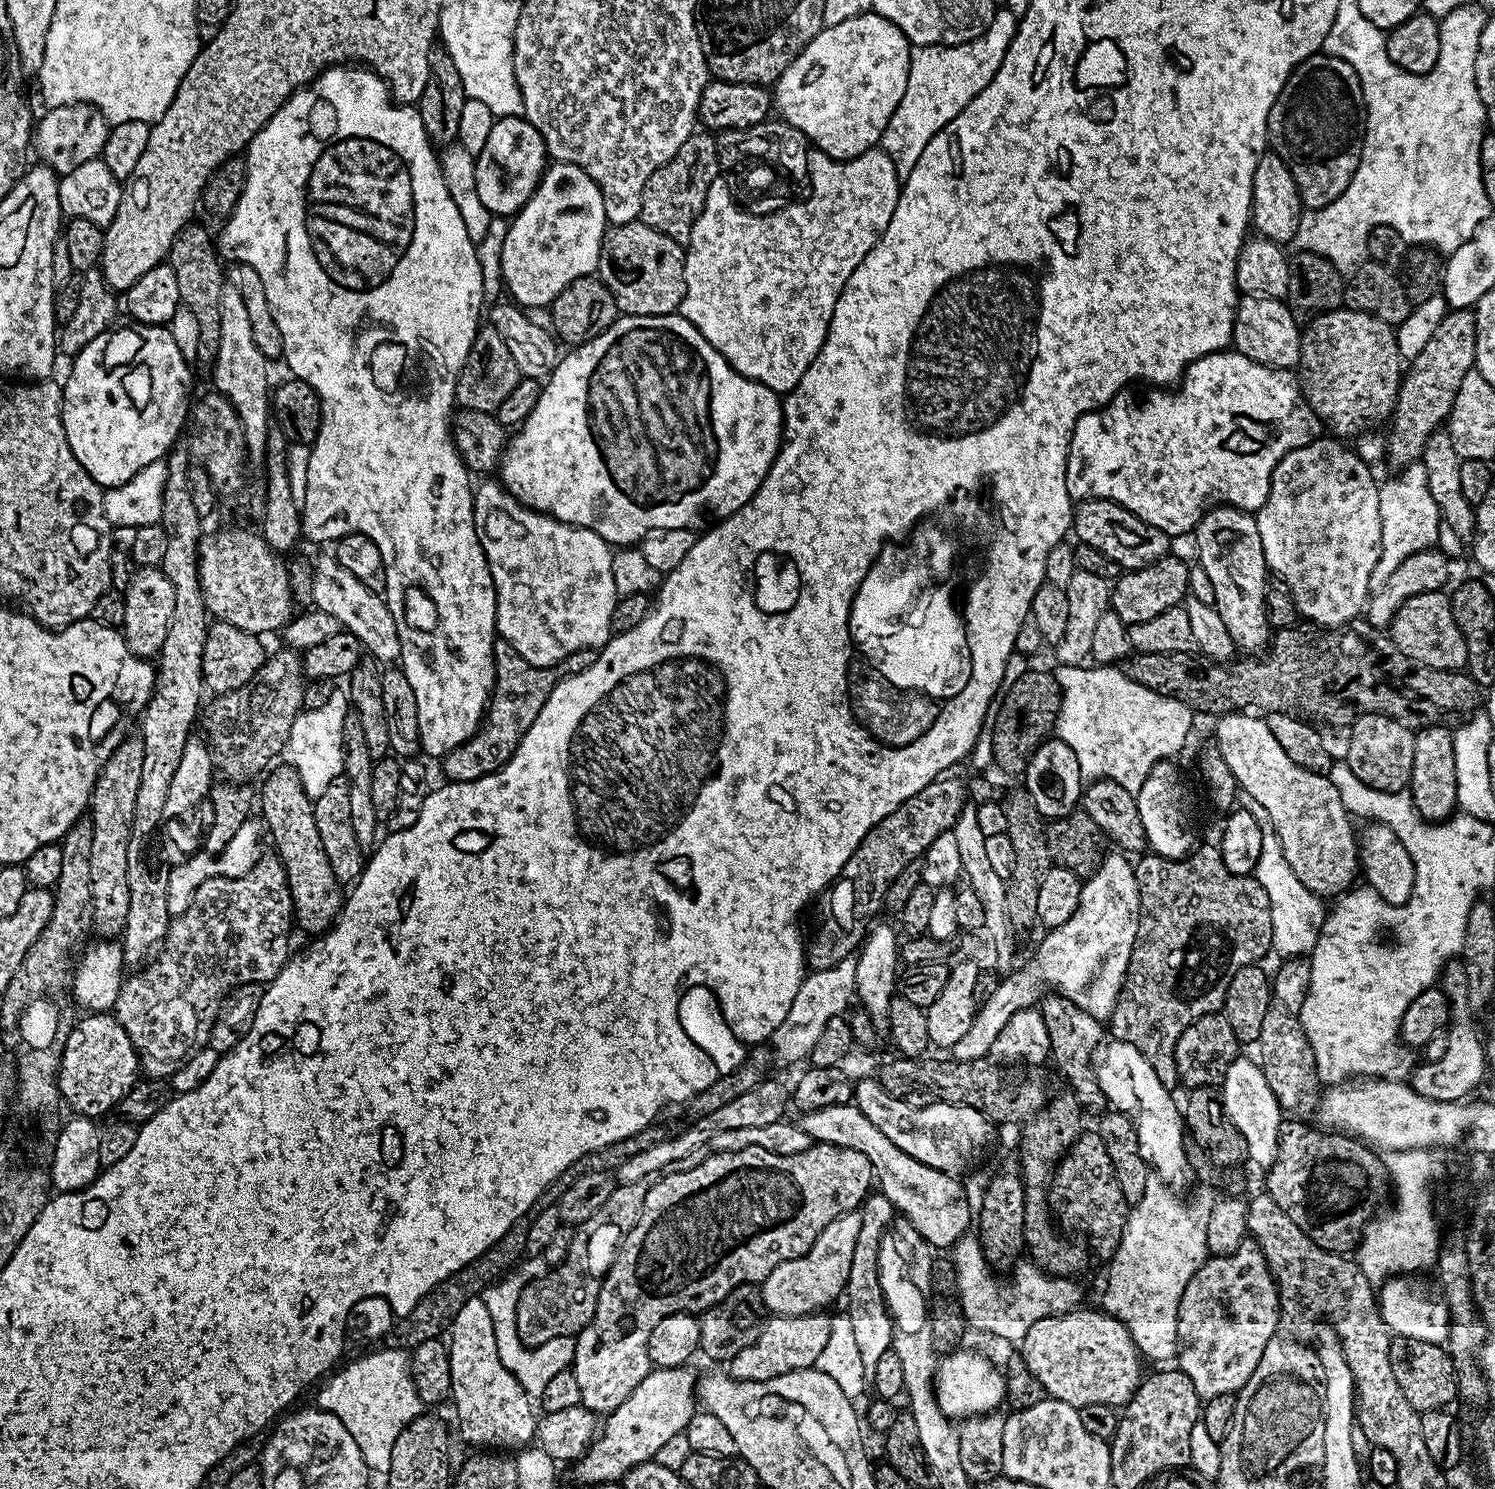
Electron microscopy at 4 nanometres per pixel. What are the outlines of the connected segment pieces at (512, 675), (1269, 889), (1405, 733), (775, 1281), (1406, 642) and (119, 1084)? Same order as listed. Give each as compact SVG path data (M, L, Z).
M497 639L494 652L496 685L492 687L492 699L488 701L485 721L469 741L469 748L464 750L466 752L462 756L454 758L457 758L452 764L455 782L474 782L502 768L514 755L526 732L534 726L534 720L546 706L554 686L565 676L573 676L590 667L596 660L596 653L597 649L587 648L570 654L554 668L539 668L526 662L526 658L519 656L505 640Z
M1265 823L1262 830L1262 854L1258 858L1254 879L1270 898L1272 948L1280 951L1284 958L1311 953L1326 919L1325 901L1306 886L1302 886L1302 882L1298 882L1294 870L1290 870L1290 862L1286 862L1286 854L1282 854L1278 834L1274 834L1274 826L1269 823Z
M1367 712L1352 721L1350 731L1346 763L1366 786L1383 792L1403 792L1411 785L1416 741L1413 729L1389 716Z
M859 1211L842 1214L834 1222L830 1222L830 1226L822 1230L822 1234L818 1234L814 1246L810 1246L806 1254L774 1266L762 1285L765 1309L780 1318L808 1316L811 1312L834 1303L836 1299L839 1301L850 1274L850 1262L854 1259L854 1242L858 1242L859 1229Z
M1447 591L1414 595L1402 602L1400 609L1390 617L1390 624L1390 635L1398 650L1414 658L1414 662L1422 662L1445 674L1451 673L1451 668L1463 669L1467 665L1466 638L1462 638L1462 630L1458 630L1458 622L1454 622L1452 601Z
M88 1014L83 1017L85 1020L75 1021L74 1027L72 1029L72 1033L68 1036L68 1041L66 1042L66 1046L64 1047L64 1053L62 1054L62 1058L60 1059L60 1073L56 1077L56 1086L58 1089L58 1096L61 1101L64 1100L69 1104L73 1109L71 1110L73 1113L79 1114L81 1116L87 1116L89 1118L97 1118L96 1116L100 1116L103 1112L108 1112L117 1107L119 1105L120 1099L131 1090L136 1083L138 1083L138 1076L136 1076L136 1072L139 1073L141 1071L140 1066L140 1058L136 1055L136 1048L133 1044L128 1041L128 1035L124 1033L124 1028L116 1021L115 1015L112 1014Z

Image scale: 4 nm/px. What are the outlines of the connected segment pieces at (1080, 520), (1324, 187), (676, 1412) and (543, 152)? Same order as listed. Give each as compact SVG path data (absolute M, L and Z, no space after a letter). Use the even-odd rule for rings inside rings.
M1086 500L1077 503L1074 508L1074 536L1094 550L1102 550L1106 558L1118 562L1121 570L1145 568L1169 555L1170 538L1162 530L1142 522L1130 510L1118 506L1112 500Z
M1317 54L1306 58L1290 74L1282 94L1274 102L1268 115L1268 144L1271 151L1281 156L1292 171L1300 188L1300 202L1307 209L1321 208L1338 198L1350 186L1360 165L1364 141L1360 138L1360 101L1364 91L1358 74L1350 62L1337 56Z
M687 1367L658 1368L630 1394L632 1400L632 1436L652 1436L652 1457L674 1435L683 1433L692 1413L697 1411L696 1380Z
M502 116L492 121L490 138L486 146L474 157L474 178L478 186L478 198L493 217L511 218L523 210L526 202L536 193L536 187L550 163L544 136L535 128L531 119L524 116Z

